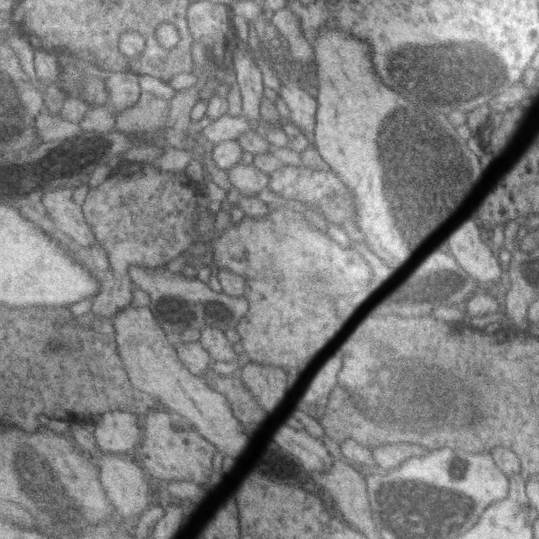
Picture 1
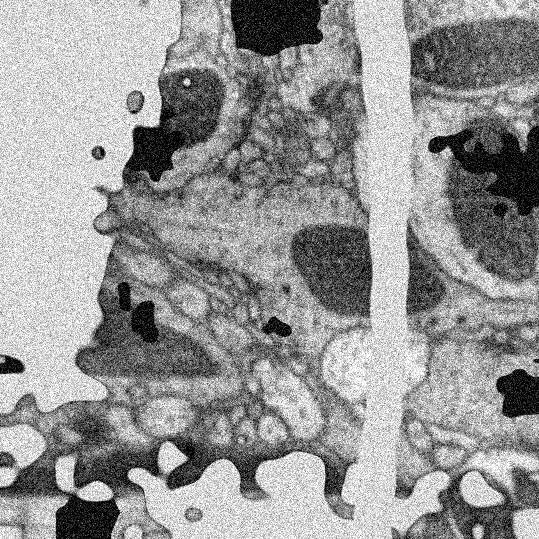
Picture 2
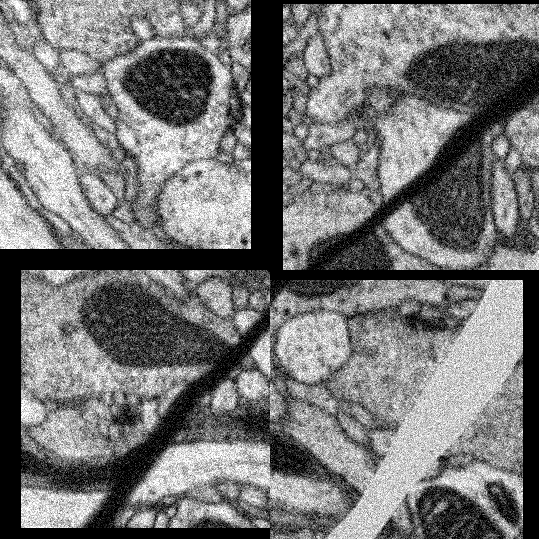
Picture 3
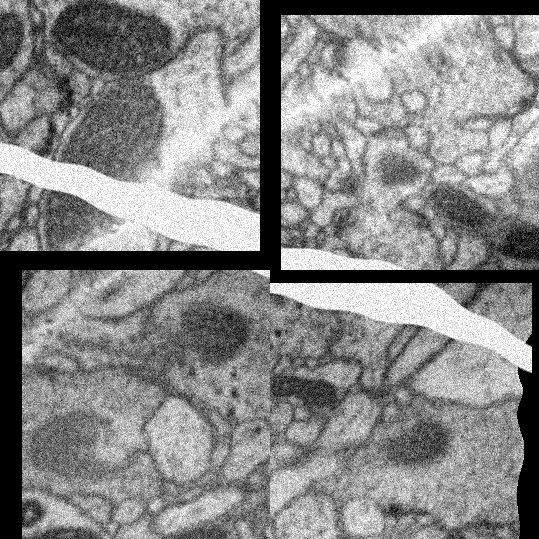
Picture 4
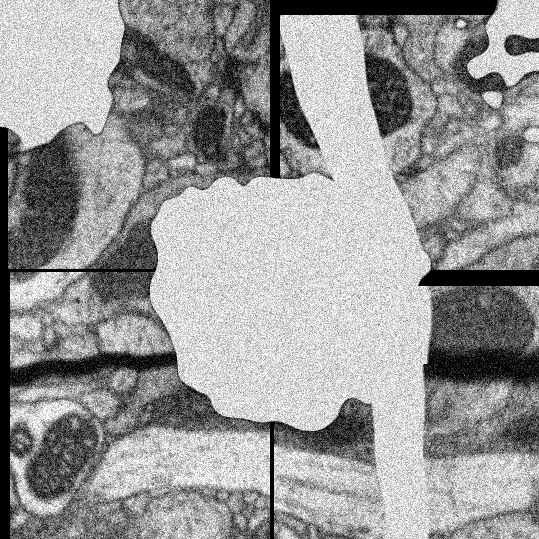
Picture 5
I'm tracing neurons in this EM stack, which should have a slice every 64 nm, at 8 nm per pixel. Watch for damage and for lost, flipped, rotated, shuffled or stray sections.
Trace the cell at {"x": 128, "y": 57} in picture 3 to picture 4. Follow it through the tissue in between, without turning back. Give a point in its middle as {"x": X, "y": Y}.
{"x": 404, "y": 259}

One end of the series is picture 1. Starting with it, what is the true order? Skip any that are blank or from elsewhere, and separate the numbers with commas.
1, 4, 3, 2, 5

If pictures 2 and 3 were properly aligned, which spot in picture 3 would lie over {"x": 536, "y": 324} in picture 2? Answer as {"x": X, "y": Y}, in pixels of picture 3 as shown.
{"x": 461, "y": 305}

